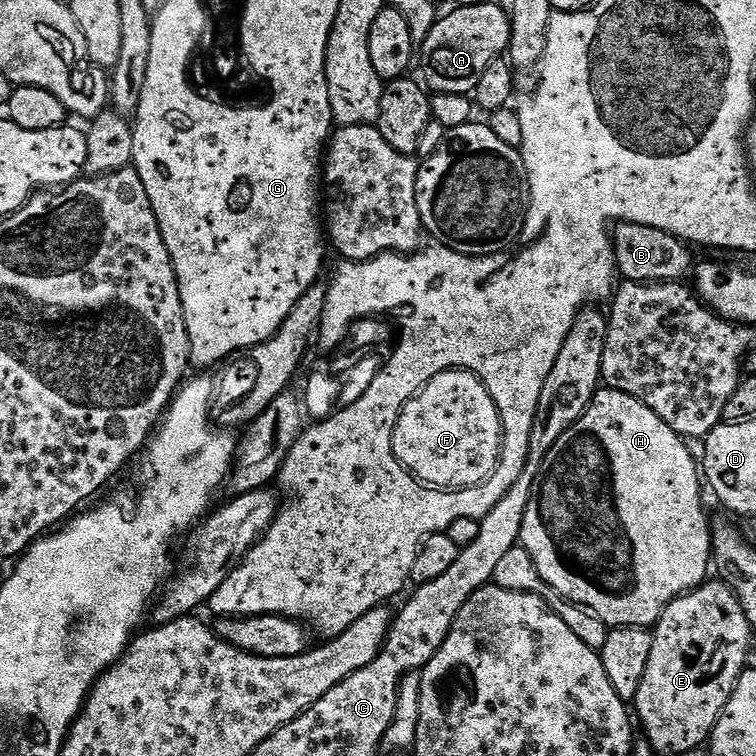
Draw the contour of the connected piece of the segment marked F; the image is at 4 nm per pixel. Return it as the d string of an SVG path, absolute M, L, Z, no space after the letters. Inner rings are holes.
M432 391L419 392L400 411L392 431L394 458L405 466L416 464L411 469L413 478L437 495L460 495L484 488L500 472L496 464L498 406L491 402L452 404L450 393Z

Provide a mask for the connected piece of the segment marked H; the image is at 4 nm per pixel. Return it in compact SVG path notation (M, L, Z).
M607 386L601 387L594 394L592 405L582 414L582 418L546 454L540 476L536 480L536 487L532 489L532 497L526 506L526 518L522 522L519 543L534 558L534 566L538 566L538 574L558 590L558 594L565 596L570 602L581 604L589 612L600 616L612 628L646 628L651 629L660 621L666 606L679 596L685 596L709 579L712 563L712 525L710 516L704 513L704 500L700 497L702 488L702 472L698 467L698 460L692 457L685 441L650 406L638 402L625 392L619 392Z

